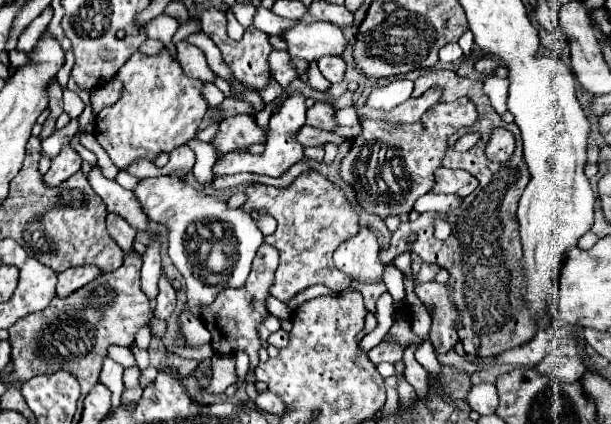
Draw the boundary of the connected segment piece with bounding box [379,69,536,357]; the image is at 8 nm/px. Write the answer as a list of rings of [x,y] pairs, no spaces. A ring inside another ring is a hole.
[[[432,69],[414,81],[412,97],[422,97],[432,87],[442,87],[440,103],[446,103],[446,101],[450,103],[460,97],[474,99],[478,119],[471,127],[460,128],[454,135],[450,135],[448,149],[442,159],[442,167],[450,167],[450,169],[458,167],[458,169],[468,171],[472,177],[478,179],[478,187],[468,197],[462,199],[462,205],[456,211],[448,211],[444,215],[438,211],[438,215],[444,217],[452,227],[452,235],[446,241],[438,241],[434,237],[434,213],[426,211],[426,213],[420,213],[418,219],[412,223],[410,221],[400,223],[400,227],[392,235],[390,247],[381,250],[379,257],[382,263],[388,263],[404,251],[414,251],[422,257],[422,261],[444,267],[450,273],[450,279],[448,279],[450,301],[454,303],[454,307],[458,311],[458,319],[454,321],[454,329],[458,331],[464,351],[468,355],[478,355],[478,357],[500,355],[508,349],[526,345],[536,333],[536,323],[534,323],[534,319],[526,307],[526,299],[524,299],[526,275],[524,275],[524,267],[522,267],[522,245],[520,245],[518,221],[516,221],[518,199],[530,181],[530,173],[528,173],[526,161],[522,157],[520,131],[518,131],[516,123],[504,123],[500,119],[500,115],[490,105],[490,99],[482,93],[480,81],[472,81],[468,77],[458,77],[454,71]],[[496,127],[508,129],[516,139],[516,151],[508,163],[494,163],[484,153],[484,149],[490,141],[492,129],[496,129]],[[467,132],[480,133],[478,145],[466,153],[454,151],[451,141],[457,141]],[[410,233],[418,235],[418,241],[412,247],[406,245],[406,237]]]

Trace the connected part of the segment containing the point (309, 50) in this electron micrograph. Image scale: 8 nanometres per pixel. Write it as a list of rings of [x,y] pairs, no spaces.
[[[332,23],[298,25],[284,31],[282,39],[288,43],[288,53],[292,57],[302,57],[306,61],[318,61],[326,55],[342,55],[348,43],[342,29]]]

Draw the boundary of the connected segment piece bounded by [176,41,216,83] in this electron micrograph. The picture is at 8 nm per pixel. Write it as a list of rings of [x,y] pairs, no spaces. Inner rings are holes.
[[[188,41],[178,43],[176,49],[178,49],[180,67],[182,67],[182,71],[186,71],[186,75],[190,75],[190,77],[194,77],[194,79],[198,79],[202,83],[214,83],[216,75],[208,67],[202,49],[198,49],[196,45],[190,45]]]

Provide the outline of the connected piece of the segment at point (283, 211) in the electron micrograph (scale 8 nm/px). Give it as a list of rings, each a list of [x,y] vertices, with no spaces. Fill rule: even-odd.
[[[318,171],[302,173],[292,181],[288,187],[270,187],[262,183],[250,183],[246,187],[248,201],[244,211],[252,213],[260,207],[268,209],[268,213],[278,221],[278,229],[266,237],[266,243],[278,249],[280,265],[278,265],[275,279],[270,288],[270,295],[280,301],[290,301],[300,291],[312,285],[326,285],[334,291],[344,291],[350,287],[350,277],[342,275],[338,267],[334,267],[332,253],[342,245],[346,239],[358,233],[358,213],[348,203],[344,191],[330,183]]]

